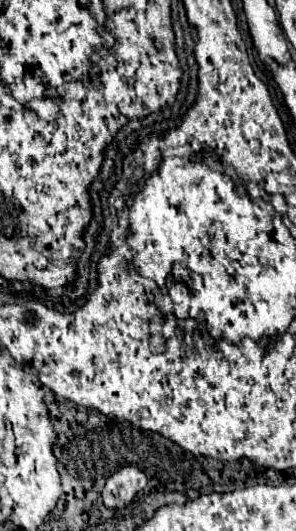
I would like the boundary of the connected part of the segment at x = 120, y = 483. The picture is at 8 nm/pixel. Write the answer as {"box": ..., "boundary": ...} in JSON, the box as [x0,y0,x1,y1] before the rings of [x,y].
{"box":[101,465,148,511],"boundary":[[[124,465],[123,469],[115,471],[101,493],[103,505],[111,511],[119,511],[129,507],[137,494],[142,492],[147,486],[148,479],[145,473],[133,465]]]}

